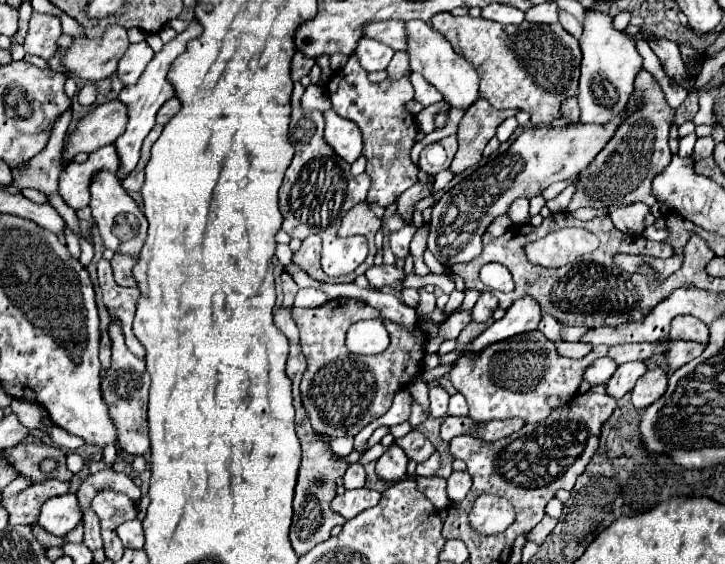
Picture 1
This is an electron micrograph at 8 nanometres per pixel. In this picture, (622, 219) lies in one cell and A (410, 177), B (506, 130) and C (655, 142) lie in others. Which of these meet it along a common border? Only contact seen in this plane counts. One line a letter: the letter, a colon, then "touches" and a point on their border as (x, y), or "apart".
A: apart
B: apart
C: touches (630, 204)

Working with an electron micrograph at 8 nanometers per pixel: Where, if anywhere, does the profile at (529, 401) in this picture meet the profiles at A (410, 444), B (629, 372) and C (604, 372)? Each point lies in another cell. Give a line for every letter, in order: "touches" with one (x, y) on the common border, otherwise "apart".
A: apart
B: touches (631, 361)
C: touches (598, 358)

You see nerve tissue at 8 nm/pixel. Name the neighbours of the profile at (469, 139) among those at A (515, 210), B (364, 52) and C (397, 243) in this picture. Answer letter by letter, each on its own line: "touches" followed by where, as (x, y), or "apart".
A: apart
B: apart
C: apart

